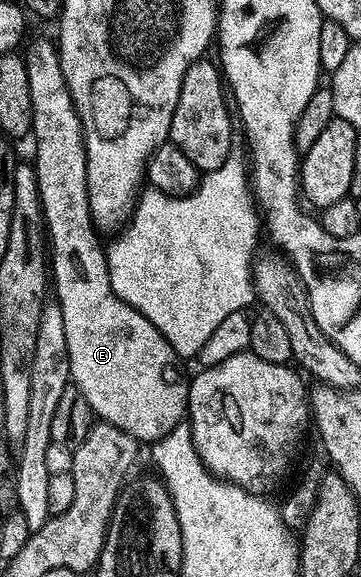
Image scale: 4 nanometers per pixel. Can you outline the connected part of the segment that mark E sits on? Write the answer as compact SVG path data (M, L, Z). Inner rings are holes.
M37 41L30 47L29 53L25 57L25 65L29 68L29 90L31 91L31 107L33 108L33 128L31 130L32 140L37 140L37 165L35 164L35 176L37 179L37 191L41 199L41 212L44 224L47 226L47 237L53 243L53 259L51 255L51 281L57 284L57 294L55 300L63 311L63 327L67 331L67 351L69 352L69 376L72 384L86 397L87 403L93 408L94 414L104 424L114 425L124 433L130 433L138 442L156 443L162 437L182 424L189 407L189 381L181 374L179 358L173 352L168 339L156 329L156 327L141 314L138 309L133 308L121 297L115 295L113 284L109 281L109 262L106 250L101 250L101 241L98 230L93 224L93 216L89 213L89 192L87 191L87 171L85 170L85 139L81 131L81 120L77 118L77 108L73 105L73 100L69 94L69 88L65 82L65 76L61 70L61 58L58 50L49 41Z

